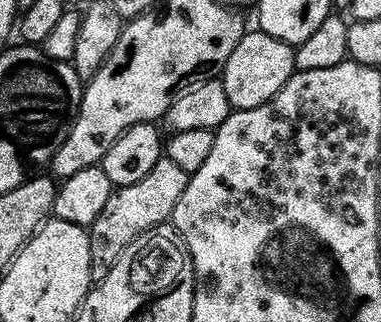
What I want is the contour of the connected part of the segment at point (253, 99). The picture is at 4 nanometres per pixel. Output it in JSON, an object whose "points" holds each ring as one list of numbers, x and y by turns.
{"points":[[247,31,236,43,236,51,228,55,228,63,222,68,220,79,224,83,224,91,228,91,228,103,231,110,251,109,260,107,268,99,272,99,284,87,284,83,296,71,294,67,294,50,295,46,284,43,272,35,261,31]]}

